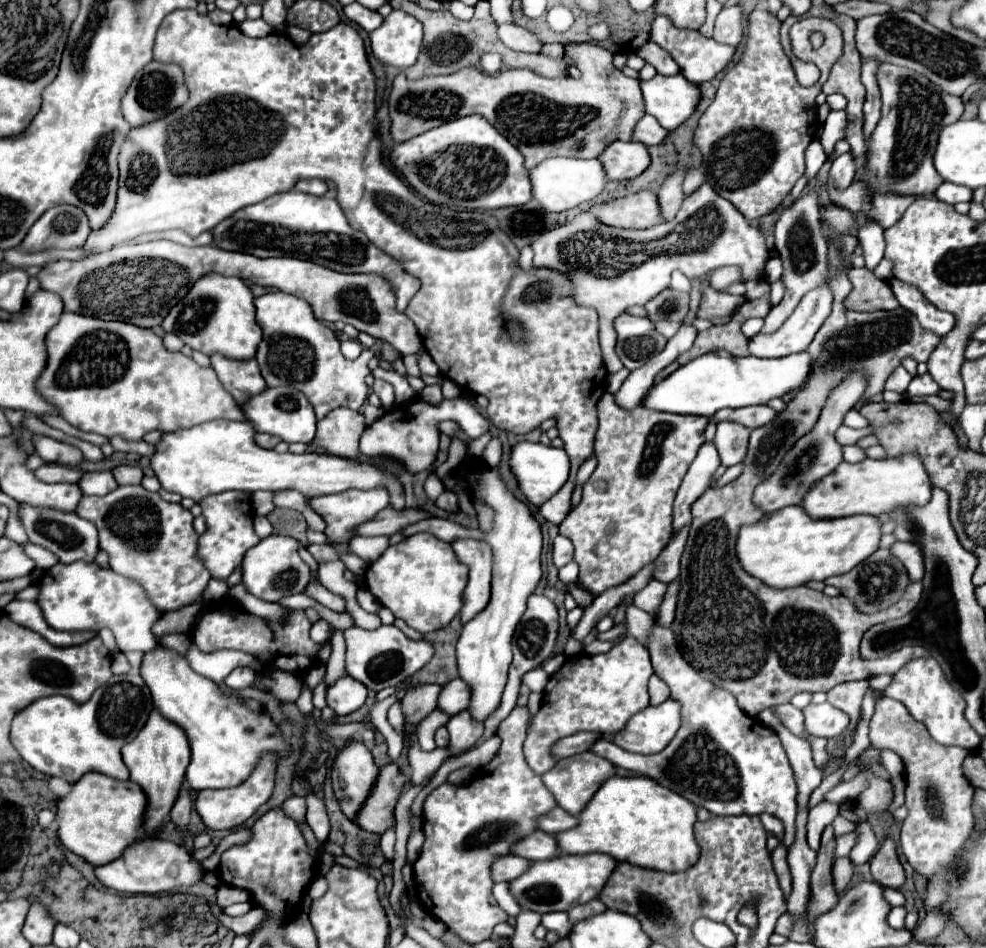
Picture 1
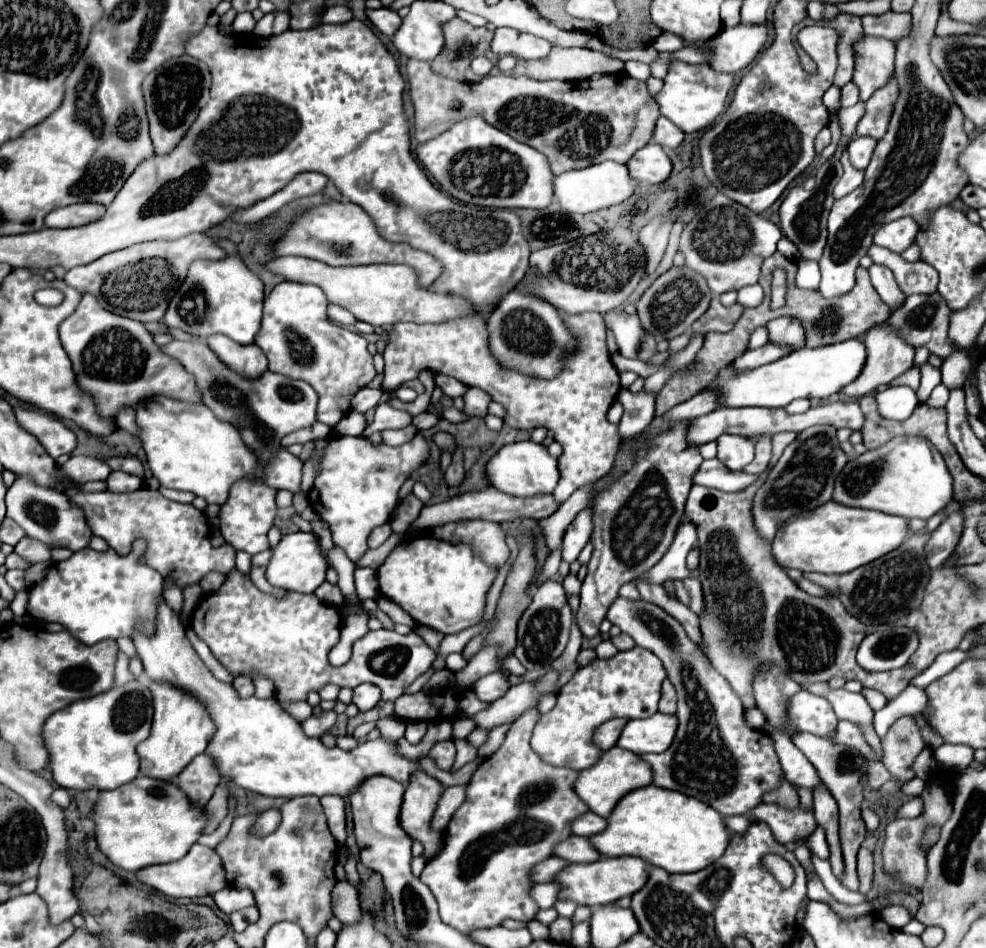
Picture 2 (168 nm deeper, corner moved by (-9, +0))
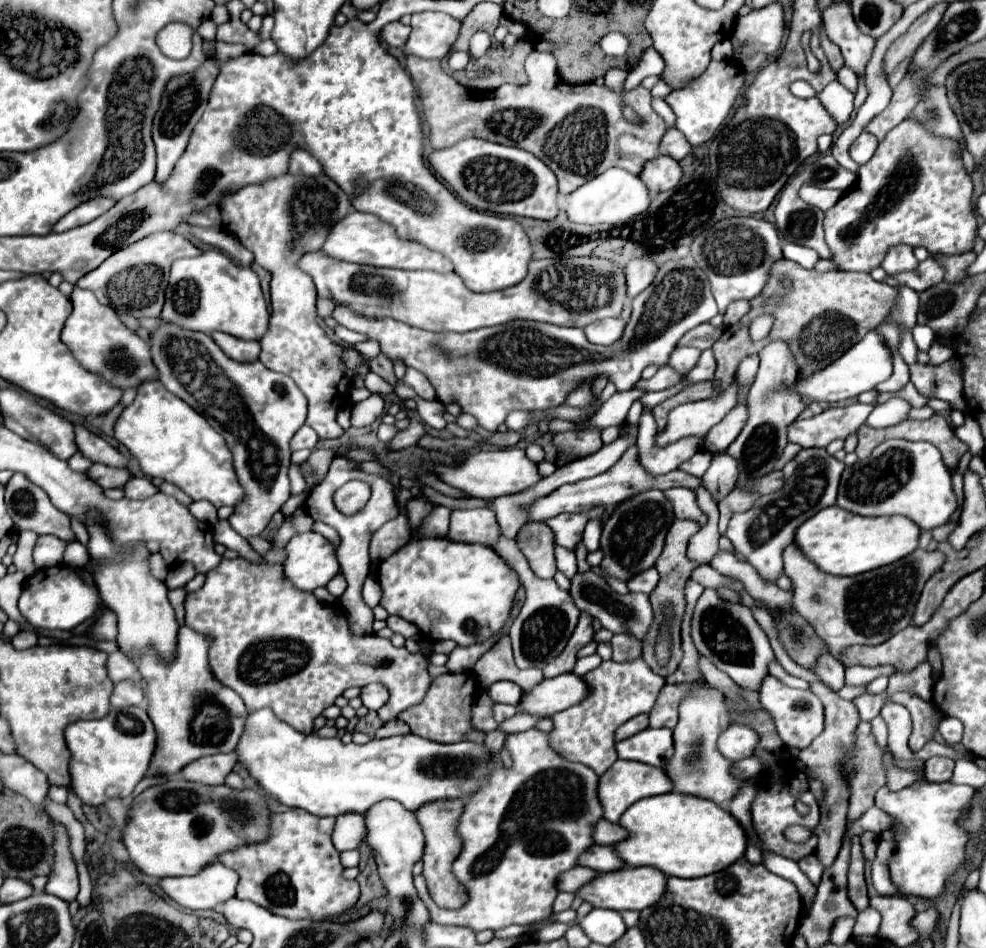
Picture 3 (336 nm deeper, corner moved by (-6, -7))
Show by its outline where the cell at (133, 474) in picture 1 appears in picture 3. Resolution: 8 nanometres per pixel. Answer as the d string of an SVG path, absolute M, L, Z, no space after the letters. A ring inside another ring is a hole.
M75 426L75 434L77 434L77 448L79 448L79 452L85 458L89 458L91 462L99 462L99 464L105 464L105 466L111 466L111 468L127 468L129 460L123 454L119 454L103 438L99 438L95 434L89 434L81 426Z

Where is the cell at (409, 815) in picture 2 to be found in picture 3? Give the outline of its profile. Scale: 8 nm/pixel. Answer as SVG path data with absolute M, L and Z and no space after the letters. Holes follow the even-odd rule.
M449 798L449 800L427 802L415 812L415 818L419 820L419 826L425 834L423 876L427 880L431 898L435 900L435 904L439 904L443 908L459 908L467 902L467 894L463 892L463 888L459 888L455 876L451 876L451 860L455 860L455 856L459 854L459 848L461 848L461 840L457 836L457 820L463 812L463 806L465 806L465 800Z

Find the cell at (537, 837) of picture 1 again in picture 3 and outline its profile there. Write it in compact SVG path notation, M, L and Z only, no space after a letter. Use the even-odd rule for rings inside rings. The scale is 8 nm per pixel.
M593 844L593 848L585 850L579 856L579 864L595 872L610 872L623 866L623 862L615 856L611 846L597 846L597 844Z

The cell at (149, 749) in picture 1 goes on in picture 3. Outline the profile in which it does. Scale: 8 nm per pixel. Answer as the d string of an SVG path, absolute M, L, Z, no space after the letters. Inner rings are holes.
M181 626L173 664L161 664L153 652L147 652L139 660L139 674L147 682L147 714L157 732L157 746L151 760L153 776L173 776L201 756L231 752L239 742L243 720L247 718L245 702L237 692L215 680L207 662L207 646L209 638Z

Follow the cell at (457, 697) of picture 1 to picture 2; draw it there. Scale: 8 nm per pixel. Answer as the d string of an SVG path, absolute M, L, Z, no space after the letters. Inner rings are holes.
M496 671L496 673L490 673L490 675L482 677L482 679L478 679L472 689L474 689L474 693L478 695L480 701L490 703L490 701L496 701L498 697L502 697L502 693L506 693L508 687L510 687L508 677L502 675L500 671Z

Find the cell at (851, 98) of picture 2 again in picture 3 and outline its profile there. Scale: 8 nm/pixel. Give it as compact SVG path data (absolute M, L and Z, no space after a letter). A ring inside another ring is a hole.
M843 66L843 68L837 72L837 76L839 76L839 82L841 82L847 90L851 90L853 94L857 92L857 76L855 76L847 66Z

